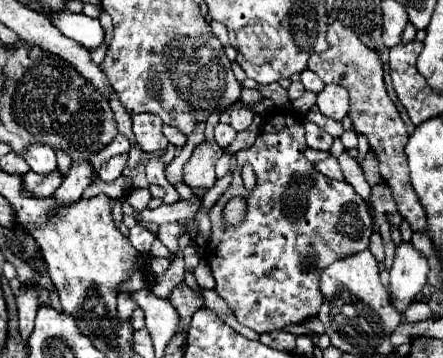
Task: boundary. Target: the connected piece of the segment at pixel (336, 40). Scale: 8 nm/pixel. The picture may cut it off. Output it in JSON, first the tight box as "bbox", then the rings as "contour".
{"bbox":[308,21,426,233],"contour":[[[336,21],[336,27],[328,27],[326,33],[328,49],[324,53],[312,55],[308,59],[308,69],[312,69],[324,83],[336,83],[348,89],[350,93],[350,111],[348,117],[352,121],[352,127],[356,133],[362,133],[374,155],[378,157],[380,163],[380,175],[384,183],[392,189],[398,213],[402,219],[410,223],[410,229],[414,233],[426,231],[426,215],[424,209],[420,207],[420,201],[416,199],[416,193],[412,191],[410,179],[408,179],[408,163],[404,155],[404,147],[408,141],[406,127],[400,119],[400,113],[396,105],[390,101],[386,87],[384,87],[384,77],[382,77],[382,63],[376,51],[368,49],[352,29],[342,25],[342,21]]]}

